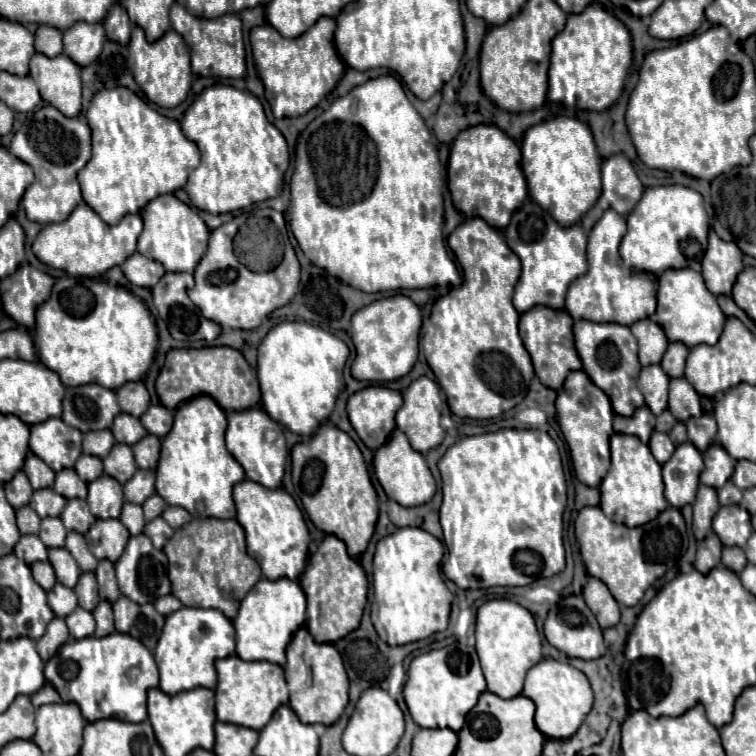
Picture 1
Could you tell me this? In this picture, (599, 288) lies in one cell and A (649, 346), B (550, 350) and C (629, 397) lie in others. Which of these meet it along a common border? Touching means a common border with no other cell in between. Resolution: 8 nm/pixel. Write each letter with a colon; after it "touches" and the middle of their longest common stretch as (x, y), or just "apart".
A: touches (640, 319)
B: touches (569, 314)
C: touches (602, 322)

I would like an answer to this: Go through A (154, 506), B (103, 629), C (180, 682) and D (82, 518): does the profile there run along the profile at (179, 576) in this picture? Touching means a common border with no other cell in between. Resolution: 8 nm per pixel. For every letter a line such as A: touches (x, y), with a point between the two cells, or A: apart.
A: apart
B: apart
C: touches (209, 608)
D: apart

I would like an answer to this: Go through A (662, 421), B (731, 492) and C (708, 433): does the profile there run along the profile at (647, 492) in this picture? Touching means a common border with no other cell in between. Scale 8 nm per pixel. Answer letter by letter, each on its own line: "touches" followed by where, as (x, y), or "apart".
A: apart
B: apart
C: apart

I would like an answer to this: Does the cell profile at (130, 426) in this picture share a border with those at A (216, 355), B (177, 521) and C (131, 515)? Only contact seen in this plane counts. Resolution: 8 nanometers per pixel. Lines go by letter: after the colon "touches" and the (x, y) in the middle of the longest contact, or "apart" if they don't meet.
A: apart
B: apart
C: apart

